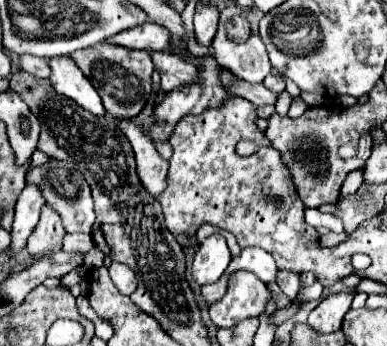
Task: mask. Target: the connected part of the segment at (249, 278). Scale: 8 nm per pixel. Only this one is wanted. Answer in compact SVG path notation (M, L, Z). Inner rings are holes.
M235 272L229 278L225 296L209 306L209 314L215 326L231 328L245 318L261 316L269 298L271 294L265 282L251 272Z

